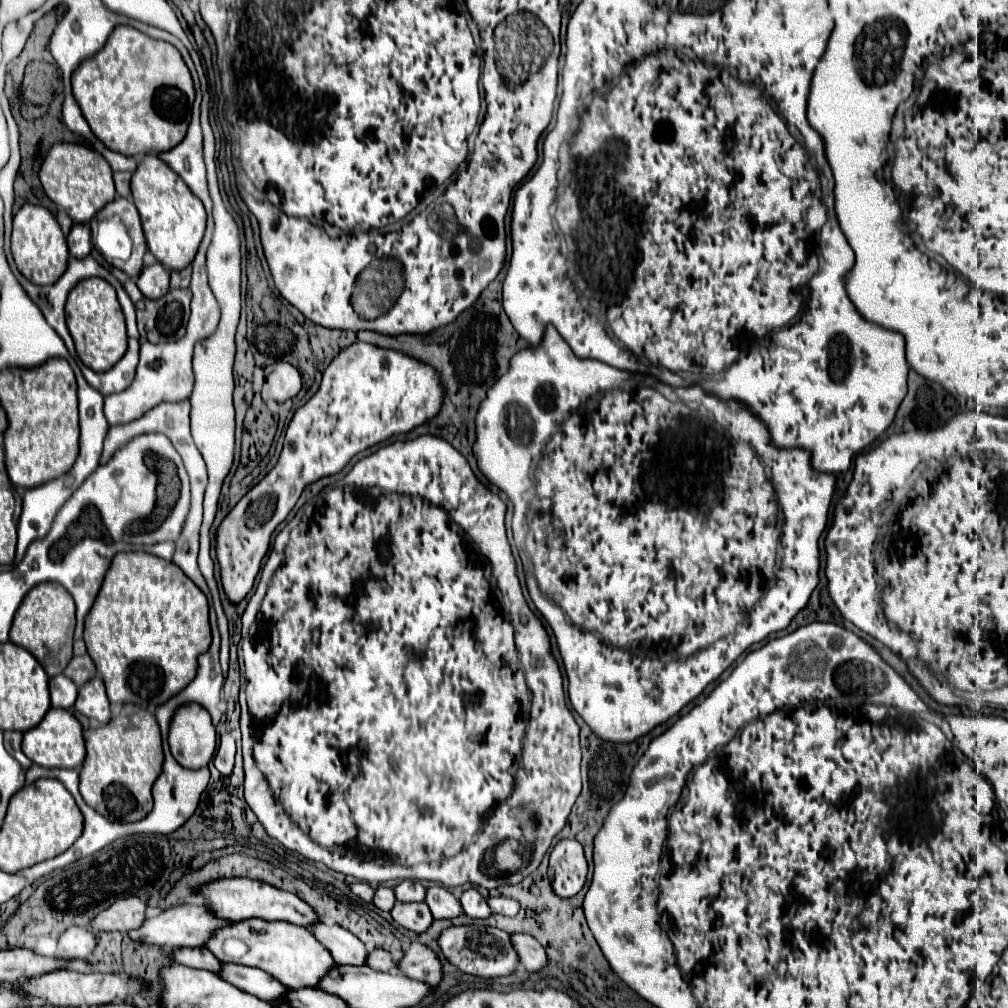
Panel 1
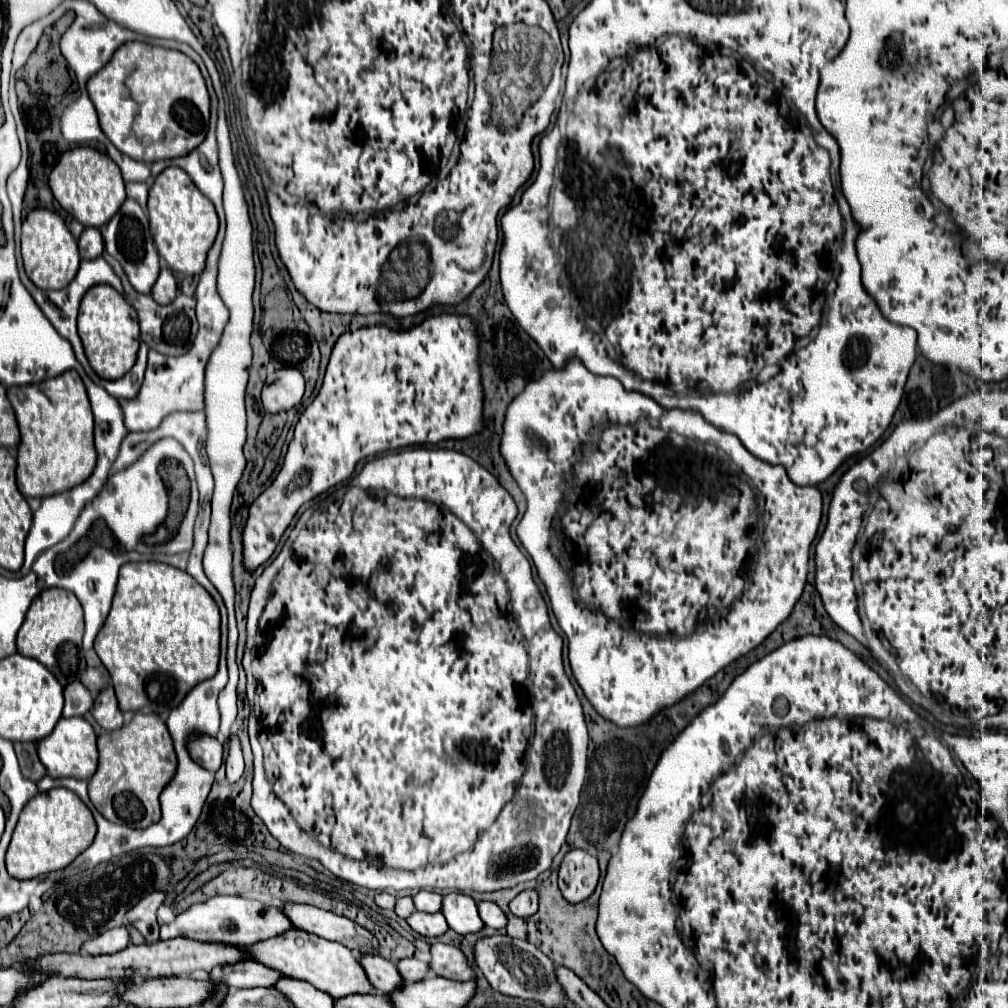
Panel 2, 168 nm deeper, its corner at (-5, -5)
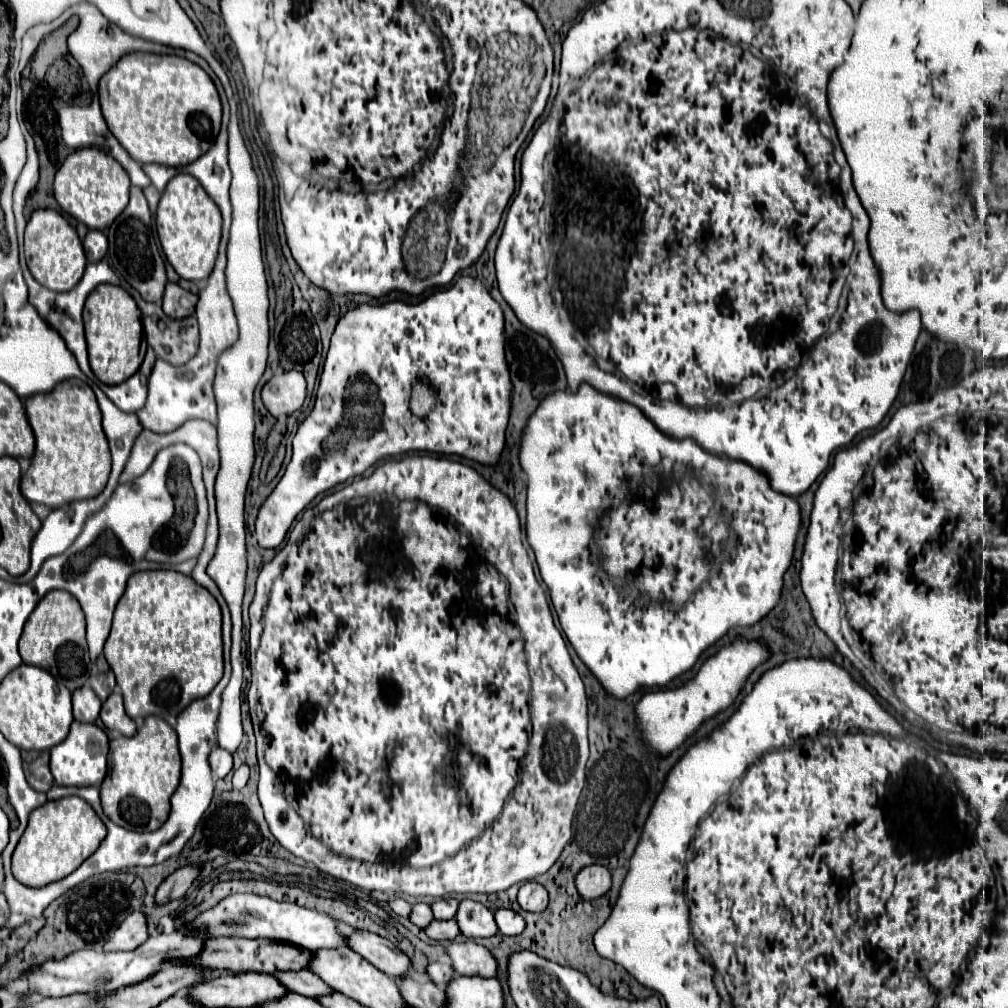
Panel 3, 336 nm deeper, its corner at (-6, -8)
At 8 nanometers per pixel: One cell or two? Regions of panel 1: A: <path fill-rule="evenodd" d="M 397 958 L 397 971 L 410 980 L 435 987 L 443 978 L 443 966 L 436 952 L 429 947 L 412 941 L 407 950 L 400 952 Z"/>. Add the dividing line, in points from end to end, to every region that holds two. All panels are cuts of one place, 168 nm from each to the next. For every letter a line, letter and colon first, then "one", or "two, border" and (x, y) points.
A: one

